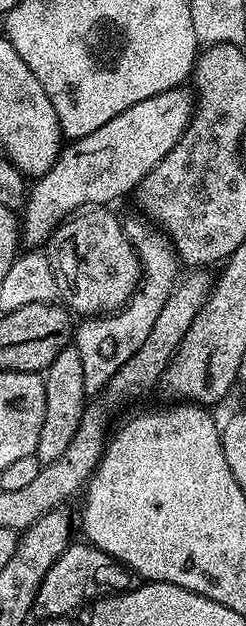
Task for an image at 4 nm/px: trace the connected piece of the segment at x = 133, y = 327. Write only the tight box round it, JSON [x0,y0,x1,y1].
[75,216,179,395]

